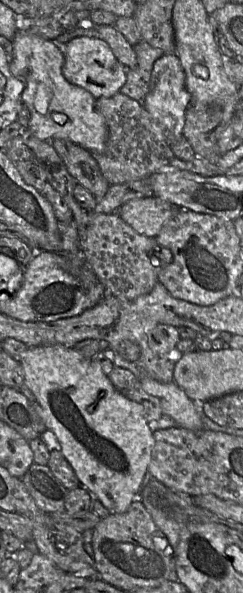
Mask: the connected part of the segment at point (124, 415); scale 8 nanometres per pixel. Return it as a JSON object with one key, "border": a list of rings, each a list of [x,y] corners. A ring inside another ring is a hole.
{"border":[[[30,347],[20,363],[24,370],[24,383],[42,408],[46,428],[56,435],[61,452],[74,469],[81,486],[97,497],[110,513],[126,512],[134,499],[138,498],[155,444],[143,405],[117,391],[99,363],[94,358],[85,358],[74,347]]]}

